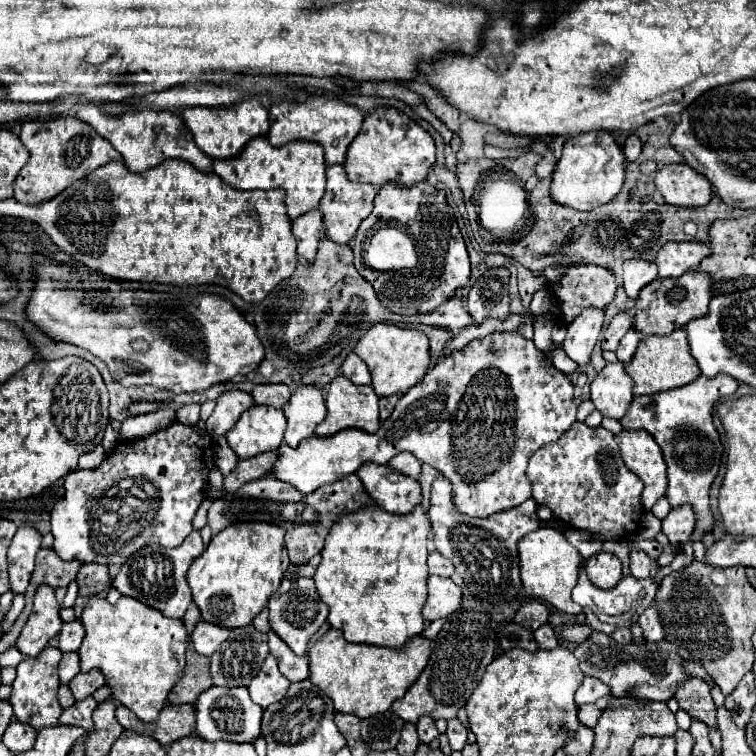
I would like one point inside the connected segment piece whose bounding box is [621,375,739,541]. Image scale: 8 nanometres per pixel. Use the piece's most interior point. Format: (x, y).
(680, 420)

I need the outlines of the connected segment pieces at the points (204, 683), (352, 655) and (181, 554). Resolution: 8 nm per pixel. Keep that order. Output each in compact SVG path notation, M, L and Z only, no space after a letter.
M187 645L187 665L183 671L183 677L171 689L169 703L181 705L181 703L195 703L195 697L211 687L211 675L209 675L209 657L199 655L195 647Z
M331 629L309 649L309 679L331 697L335 711L353 713L361 719L375 713L385 713L393 701L401 699L407 689L419 679L433 649L433 639L417 635L403 647L373 647L365 643L349 643L343 633Z
M193 531L179 547L175 549L163 549L163 547L143 547L139 553L131 555L123 565L119 575L113 579L113 587L127 597L139 599L141 603L161 611L167 617L181 619L187 611L187 605L191 603L191 589L187 585L185 573L193 559L197 559L205 551L205 545L201 541L199 531Z

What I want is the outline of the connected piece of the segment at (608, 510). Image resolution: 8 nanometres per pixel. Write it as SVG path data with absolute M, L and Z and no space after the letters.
M575 421L569 433L533 453L527 467L533 499L553 511L553 517L569 527L593 533L597 539L627 539L639 529L643 515L643 481L631 473L619 453L615 435L603 427L587 427Z

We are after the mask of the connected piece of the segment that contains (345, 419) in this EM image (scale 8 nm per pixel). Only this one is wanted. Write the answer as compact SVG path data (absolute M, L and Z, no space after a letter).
M339 375L327 389L327 419L315 429L315 435L329 437L341 429L355 427L367 433L375 433L379 421L379 397L371 385L355 385L347 377Z

